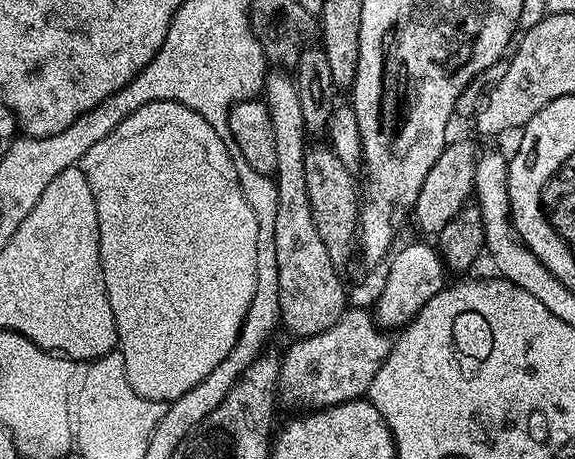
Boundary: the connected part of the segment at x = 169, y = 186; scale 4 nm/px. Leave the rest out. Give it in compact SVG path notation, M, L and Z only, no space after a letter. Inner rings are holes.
M150 102L121 120L121 124L117 124L117 128L113 128L113 132L109 132L105 140L93 144L93 148L85 152L78 164L85 172L85 180L89 180L93 204L97 204L101 268L105 292L109 296L109 308L113 308L113 320L117 324L117 348L125 360L125 376L133 392L154 402L176 402L178 398L185 396L185 392L197 388L197 384L201 384L201 380L205 380L209 372L213 372L213 368L217 368L217 364L221 364L221 360L229 356L229 352L239 343L239 333L249 312L253 292L257 288L257 216L253 208L249 208L249 200L245 200L235 171L236 159L229 146L227 151L226 145L228 143L224 135L215 131L200 114L185 108L185 104Z

